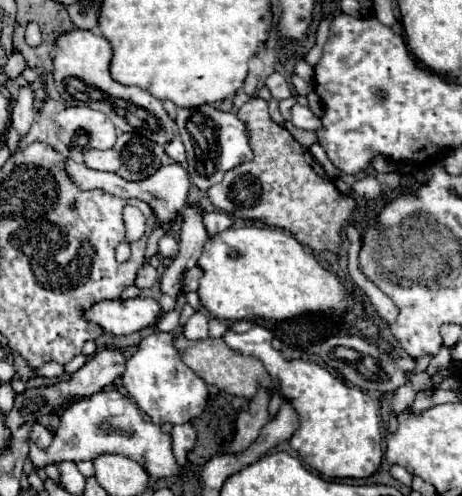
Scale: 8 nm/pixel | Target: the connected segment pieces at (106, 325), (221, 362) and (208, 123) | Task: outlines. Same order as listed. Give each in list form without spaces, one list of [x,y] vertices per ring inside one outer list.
[[[135,297],[135,299],[117,299],[117,301],[101,301],[85,313],[89,321],[101,325],[105,333],[113,335],[131,335],[135,331],[155,327],[161,319],[161,305],[151,297]]]
[[[177,335],[177,337],[173,337],[173,345],[181,353],[181,359],[187,367],[191,367],[207,385],[215,385],[217,389],[221,389],[225,393],[251,399],[253,393],[257,393],[257,389],[261,385],[265,385],[267,389],[273,387],[273,381],[265,373],[265,367],[261,365],[261,361],[229,349],[229,345],[223,339],[207,337],[201,341],[189,341],[185,335]]]
[[[213,105],[177,109],[177,127],[187,149],[187,173],[201,191],[217,185],[223,179],[223,173],[235,165],[253,159],[247,125],[233,111],[219,111]]]

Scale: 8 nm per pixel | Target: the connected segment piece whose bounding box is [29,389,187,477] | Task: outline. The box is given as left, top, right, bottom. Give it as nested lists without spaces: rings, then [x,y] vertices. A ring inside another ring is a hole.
[[[117,389],[95,393],[93,397],[83,397],[71,401],[61,413],[61,425],[55,433],[55,439],[49,449],[39,449],[37,445],[29,447],[29,459],[37,469],[47,465],[59,465],[61,461],[93,461],[97,453],[125,453],[133,457],[151,477],[173,477],[183,475],[187,469],[177,465],[171,451],[171,435],[163,433],[159,425],[151,423],[141,415],[137,405],[121,395]]]

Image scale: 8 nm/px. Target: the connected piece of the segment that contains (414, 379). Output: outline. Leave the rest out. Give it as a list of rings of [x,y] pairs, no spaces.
[[[426,371],[414,375],[405,373],[405,377],[411,381],[416,393],[433,388],[432,377],[428,375]]]

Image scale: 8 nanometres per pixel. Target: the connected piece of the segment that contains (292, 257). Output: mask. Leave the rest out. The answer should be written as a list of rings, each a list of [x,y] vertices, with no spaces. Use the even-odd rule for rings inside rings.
[[[225,229],[223,233],[209,237],[197,267],[203,271],[197,295],[203,307],[221,321],[241,321],[253,317],[285,321],[307,311],[323,311],[327,315],[341,317],[345,329],[355,329],[355,333],[371,339],[379,337],[379,329],[371,319],[359,319],[355,315],[353,297],[339,283],[337,275],[323,269],[321,263],[283,229]]]

